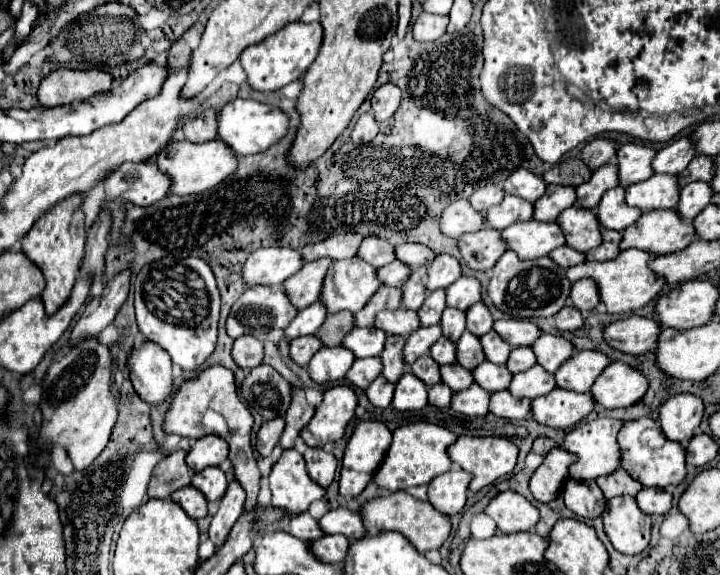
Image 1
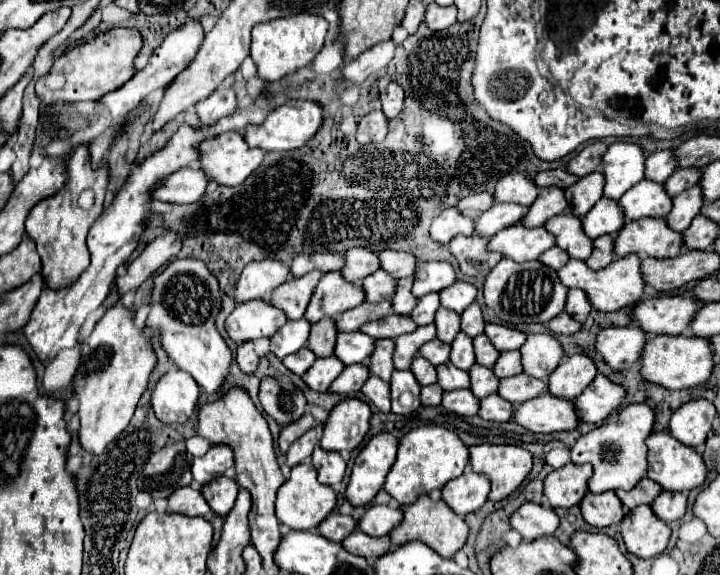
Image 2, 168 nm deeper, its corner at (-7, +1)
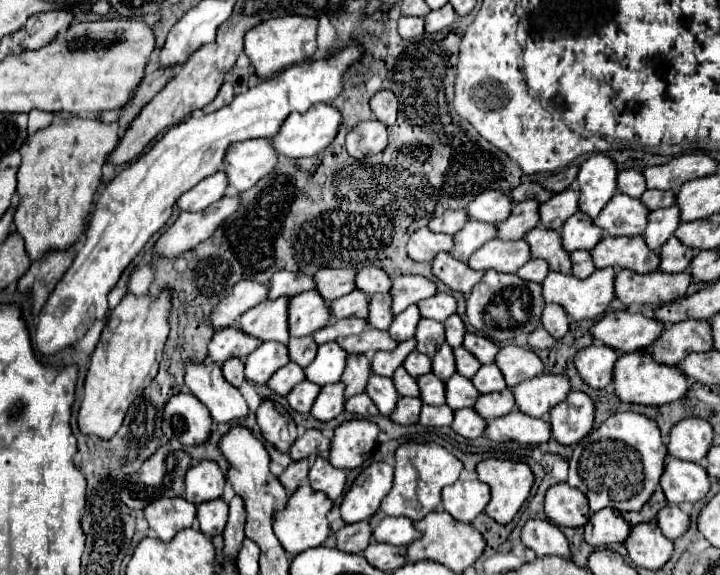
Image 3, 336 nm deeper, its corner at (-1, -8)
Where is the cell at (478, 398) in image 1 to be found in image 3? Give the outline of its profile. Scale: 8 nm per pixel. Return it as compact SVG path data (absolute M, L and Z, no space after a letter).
M423 405L421 415L419 415L419 423L421 425L433 425L433 427L445 427L451 425L451 419L455 417L455 411L451 411L451 407L447 405Z

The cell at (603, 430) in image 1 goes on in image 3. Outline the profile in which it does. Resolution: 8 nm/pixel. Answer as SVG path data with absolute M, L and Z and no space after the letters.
M635 411L613 413L599 429L591 431L577 443L569 459L567 483L571 487L579 487L587 495L591 511L599 511L603 507L617 511L639 511L659 487L665 453L667 449L655 421Z

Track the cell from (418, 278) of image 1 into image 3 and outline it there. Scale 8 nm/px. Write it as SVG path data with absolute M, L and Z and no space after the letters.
M373 295L369 301L369 325L375 329L389 329L393 323L393 311L391 311L391 295Z

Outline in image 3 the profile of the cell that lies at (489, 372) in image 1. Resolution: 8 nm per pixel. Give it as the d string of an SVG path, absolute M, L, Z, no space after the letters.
M453 375L447 383L447 405L453 409L473 407L475 399L479 397L479 391L475 391L475 385L471 379L463 379L463 375Z

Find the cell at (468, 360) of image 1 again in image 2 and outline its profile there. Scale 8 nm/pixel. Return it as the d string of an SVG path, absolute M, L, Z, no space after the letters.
M459 332L455 336L455 340L451 342L451 356L449 356L451 364L461 368L461 370L469 370L469 366L475 364L475 358L473 358L473 340Z

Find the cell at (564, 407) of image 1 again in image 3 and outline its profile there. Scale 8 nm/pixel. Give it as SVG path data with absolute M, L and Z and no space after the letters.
M515 409L509 415L497 417L487 423L485 435L493 441L519 441L525 445L541 445L551 439L551 427L545 419L537 419L531 415L523 415L523 411Z

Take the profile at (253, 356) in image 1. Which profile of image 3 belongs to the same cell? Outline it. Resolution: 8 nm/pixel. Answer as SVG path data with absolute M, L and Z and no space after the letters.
M239 357L225 361L225 363L223 363L223 375L225 375L225 379L227 379L231 385L239 387L239 385L243 383L243 379L245 379L245 375L243 375L243 361L241 361Z

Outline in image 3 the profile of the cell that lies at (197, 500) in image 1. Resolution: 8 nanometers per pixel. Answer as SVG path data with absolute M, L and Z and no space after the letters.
M183 497L175 499L155 499L145 507L145 517L149 527L157 533L161 541L169 541L177 531L191 527L195 521L197 509L193 503L187 503Z

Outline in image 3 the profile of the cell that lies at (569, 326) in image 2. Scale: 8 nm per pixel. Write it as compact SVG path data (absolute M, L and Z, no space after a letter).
M543 327L535 329L535 331L529 335L527 341L529 341L529 345L531 345L533 349L547 349L547 347L553 347L553 345L557 343L557 339L551 337L551 335L547 335L547 331L543 331Z

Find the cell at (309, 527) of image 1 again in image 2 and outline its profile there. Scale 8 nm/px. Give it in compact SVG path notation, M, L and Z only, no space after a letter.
M329 514L321 526L317 526L319 534L333 542L343 542L351 532L357 530L357 520L353 516L341 516L341 514Z

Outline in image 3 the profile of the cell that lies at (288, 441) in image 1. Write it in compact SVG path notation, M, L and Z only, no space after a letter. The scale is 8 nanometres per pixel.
M309 459L293 461L293 463L279 475L279 481L281 481L281 485L283 485L289 493L293 493L293 491L299 487L299 483L301 483L303 479L307 479L307 471L309 471Z

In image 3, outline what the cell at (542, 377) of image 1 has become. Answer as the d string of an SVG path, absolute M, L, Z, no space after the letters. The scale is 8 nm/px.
M503 389L503 391L495 391L495 393L487 393L481 395L475 403L475 409L479 415L483 415L487 421L495 419L495 417L503 417L509 411L515 409L515 399L511 395L511 389Z

